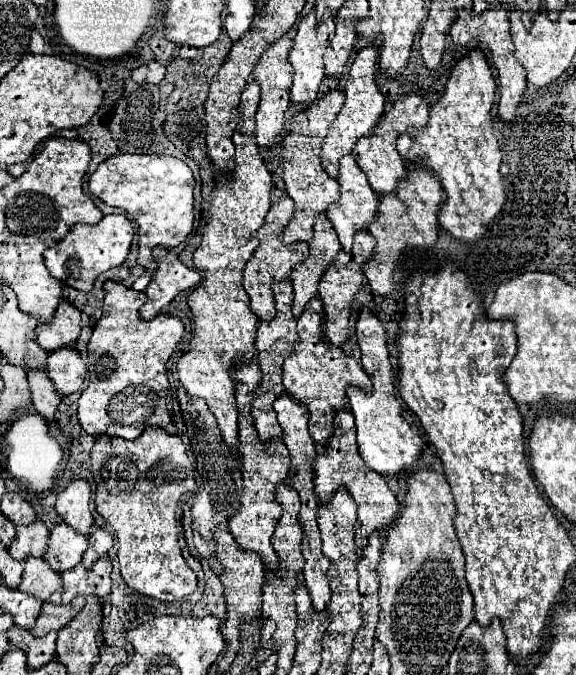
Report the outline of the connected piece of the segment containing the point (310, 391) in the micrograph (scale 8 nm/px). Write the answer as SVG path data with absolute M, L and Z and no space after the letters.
M317 297L307 303L303 315L297 319L297 333L299 333L299 343L295 345L293 355L289 355L283 365L283 385L287 395L291 395L299 403L305 403L305 407L309 409L311 439L323 449L327 449L333 433L335 413L349 405L347 387L371 391L371 379L351 355L347 355L343 349L327 341L323 303Z

